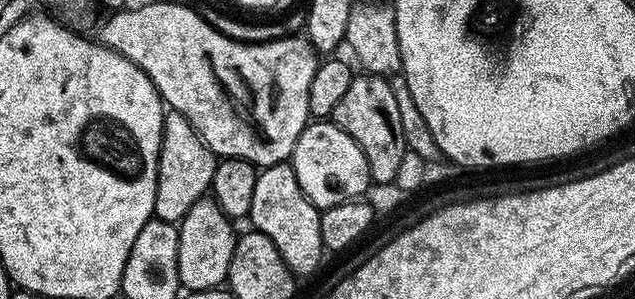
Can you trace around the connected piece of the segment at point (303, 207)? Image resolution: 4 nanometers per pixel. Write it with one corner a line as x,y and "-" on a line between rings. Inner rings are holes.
289,162
274,164
259,172
257,186
253,186
250,227
265,234
277,246
281,258
296,277
309,275
325,255
320,215
320,209
301,190
301,182
297,182
297,174

